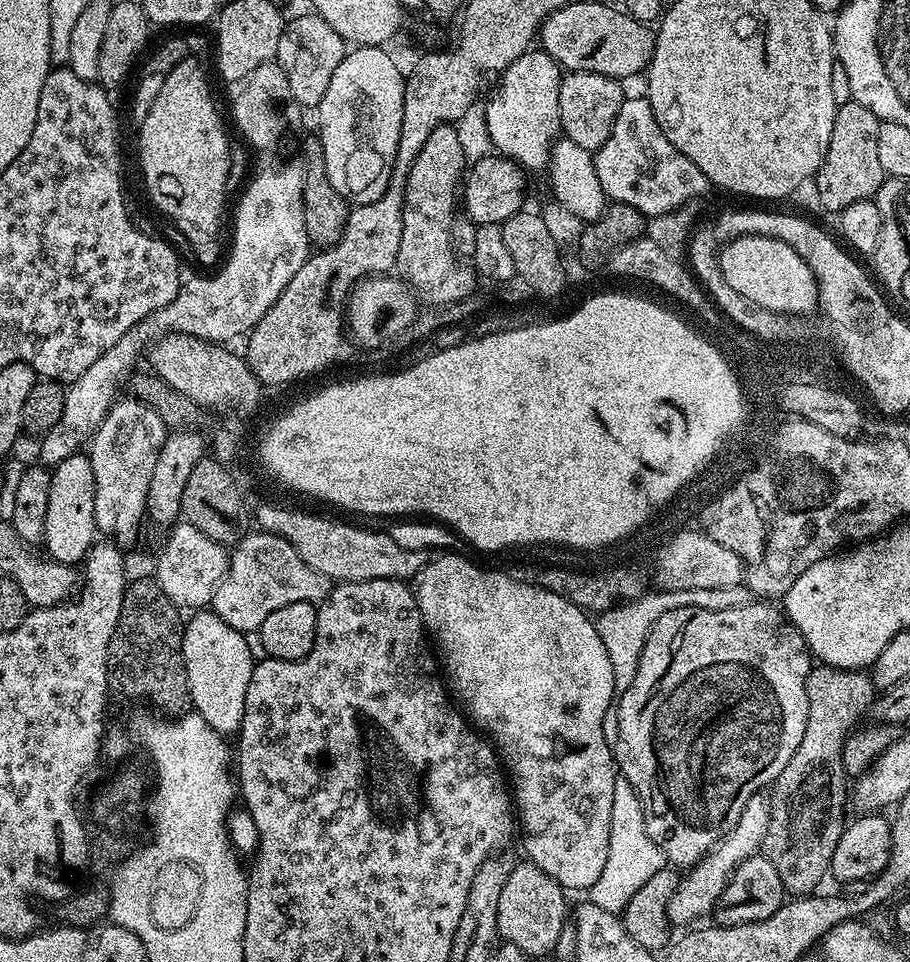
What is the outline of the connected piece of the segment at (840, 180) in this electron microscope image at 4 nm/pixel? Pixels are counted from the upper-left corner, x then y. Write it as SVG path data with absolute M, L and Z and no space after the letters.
M851 99L839 105L834 118L834 130L830 134L830 146L824 161L814 177L816 196L828 212L840 214L844 208L856 202L871 200L885 182L882 162L878 159L878 130L882 121L871 108Z

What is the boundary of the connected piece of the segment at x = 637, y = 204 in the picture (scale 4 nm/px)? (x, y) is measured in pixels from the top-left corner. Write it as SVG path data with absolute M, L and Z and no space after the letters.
M647 96L625 99L622 102L622 106L618 110L618 118L614 118L610 138L606 138L606 142L602 142L602 146L594 153L594 170L605 197L609 201L632 206L645 218L666 214L696 198L700 188L709 187L708 179L698 170L698 166L694 166L694 162L690 162L690 158L682 155L670 142L670 138L666 138L666 134L662 134L662 126L658 126L658 118L654 118L654 110L650 106Z

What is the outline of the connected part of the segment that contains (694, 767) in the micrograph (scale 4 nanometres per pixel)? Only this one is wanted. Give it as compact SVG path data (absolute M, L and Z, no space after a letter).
M753 602L748 605L738 606L734 609L724 610L708 610L692 607L674 609L670 610L666 614L662 614L662 618L658 618L658 622L654 622L654 626L646 638L646 646L642 646L640 661L638 662L636 673L630 682L630 686L627 690L625 690L625 692L619 693L618 703L614 708L615 712L618 714L618 738L616 739L616 743L614 745L614 759L616 761L616 767L619 775L623 777L623 779L627 780L629 786L631 786L634 792L636 792L637 798L639 798L640 802L643 804L646 832L649 834L650 838L653 839L653 842L659 846L662 855L664 855L665 861L667 861L669 865L675 866L677 869L687 870L691 868L692 865L697 864L697 862L701 860L703 856L707 854L707 852L710 851L716 843L718 843L719 840L724 838L725 834L734 826L734 822L738 822L738 817L742 814L742 809L746 806L746 802L750 802L750 798L757 795L757 793L761 790L767 789L769 785L771 785L772 781L778 778L778 774L782 774L782 770L786 766L786 762L790 762L790 758L794 754L794 750L798 750L798 742L802 742L802 734L806 734L806 722L808 721L806 678L808 677L809 672L812 671L814 664L810 659L808 644L802 638L802 634L799 630L793 626L792 621L788 619L787 615L785 615L779 607L776 607L777 609L771 608L768 604L771 603Z

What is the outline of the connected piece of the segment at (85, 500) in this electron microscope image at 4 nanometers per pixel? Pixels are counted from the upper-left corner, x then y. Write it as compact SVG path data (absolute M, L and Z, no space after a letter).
M75 454L53 467L51 474L43 547L48 548L51 559L76 566L87 557L98 536L94 522L94 466L86 454Z

